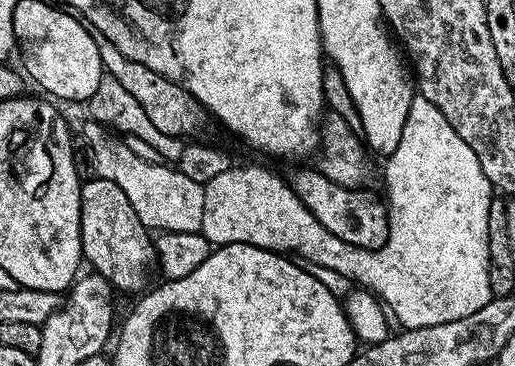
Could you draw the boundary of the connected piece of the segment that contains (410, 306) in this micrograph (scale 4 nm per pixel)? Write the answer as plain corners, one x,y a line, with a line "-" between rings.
415,95
411,99
405,131
401,131
401,143
397,143
397,151
393,151
386,161
381,177
383,173
387,180
385,201
389,206
391,226
386,243
379,249
354,247
338,239
301,203
288,180
282,180
259,165
233,165
203,186
205,200
200,233
217,247
245,243
271,252
297,253
300,260
309,261
357,284
354,286
375,293
394,308
403,329
433,327
468,318
493,298
489,284
489,207
493,190
489,179
485,179
485,171
481,171
473,147
453,131
449,119
445,119
429,99

